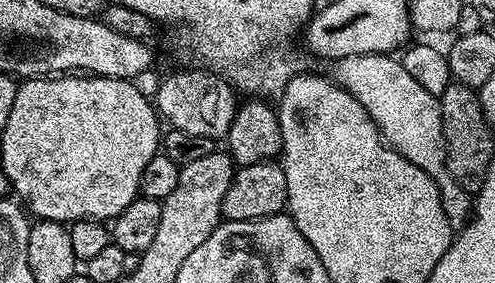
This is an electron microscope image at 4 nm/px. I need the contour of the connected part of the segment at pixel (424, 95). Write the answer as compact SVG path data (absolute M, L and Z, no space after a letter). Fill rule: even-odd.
M391 55L382 56L348 56L345 60L335 61L335 83L347 90L351 96L358 98L370 114L370 118L380 127L380 135L387 140L389 146L398 154L402 154L414 166L426 170L430 178L440 188L442 210L446 210L446 218L453 229L459 230L468 225L472 215L474 200L464 191L448 172L446 162L446 146L442 134L442 118L440 117L440 101L432 96L410 74L406 74L403 63Z

